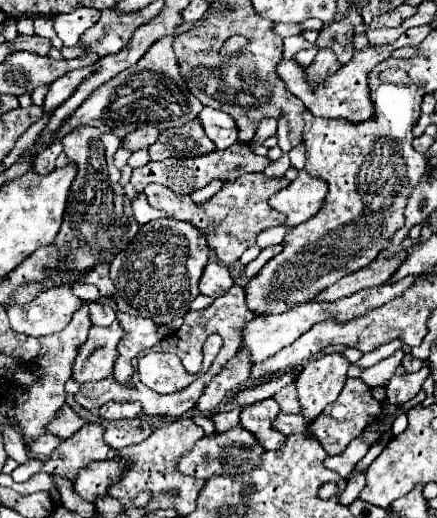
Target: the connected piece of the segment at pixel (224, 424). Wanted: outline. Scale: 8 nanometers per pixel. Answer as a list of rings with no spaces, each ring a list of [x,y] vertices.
[[[235,408],[235,410],[229,410],[229,412],[219,412],[219,414],[213,414],[213,422],[215,422],[215,430],[217,432],[225,432],[233,426],[239,424],[239,414],[241,414],[243,408]]]

